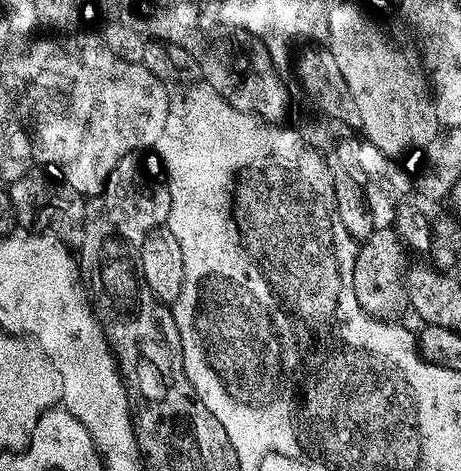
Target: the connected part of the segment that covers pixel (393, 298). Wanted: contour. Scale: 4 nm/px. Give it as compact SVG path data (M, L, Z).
M374 228L368 237L360 242L357 257L353 260L353 286L355 299L359 299L359 307L365 313L378 319L394 319L401 312L406 312L407 298L405 295L405 255L403 242L397 236L396 228Z

